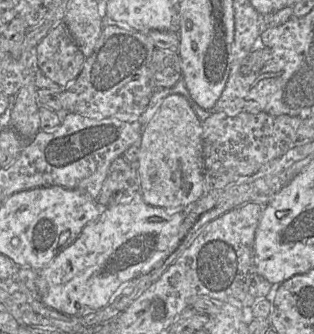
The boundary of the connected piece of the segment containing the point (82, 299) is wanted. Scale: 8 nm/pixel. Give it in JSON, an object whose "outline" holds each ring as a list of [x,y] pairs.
{"outline":[[[137,192],[127,203],[104,207],[101,210],[100,215],[96,219],[87,223],[83,227],[78,237],[70,245],[63,249],[48,266],[39,271],[37,287],[38,298],[44,305],[69,316],[84,316],[103,308],[108,304],[112,296],[119,288],[122,288],[127,282],[137,277],[138,275],[149,272],[152,268],[162,263],[174,252],[174,250],[179,246],[179,243],[181,242],[181,240],[179,240],[178,232],[184,219],[185,211],[165,210],[163,208],[150,206],[144,202],[140,192]]]}

